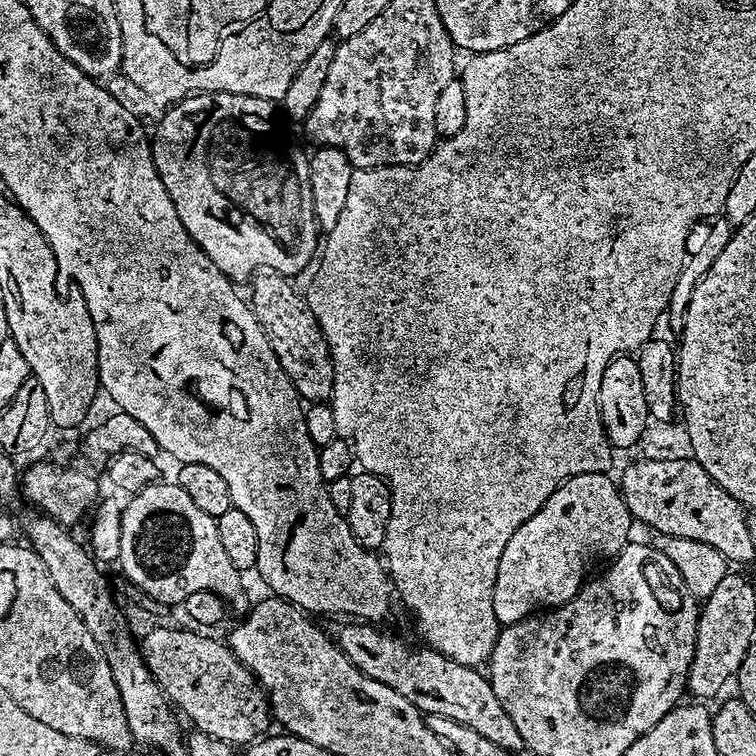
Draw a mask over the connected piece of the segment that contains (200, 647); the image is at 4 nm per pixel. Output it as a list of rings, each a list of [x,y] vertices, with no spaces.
[[[153,627],[152,633],[142,640],[144,660],[158,686],[164,691],[164,695],[179,709],[182,716],[184,711],[183,719],[185,721],[188,719],[195,731],[205,732],[223,744],[247,746],[257,738],[263,737],[269,731],[268,723],[271,725],[274,717],[270,711],[268,697],[264,695],[263,688],[256,683],[256,677],[252,675],[250,669],[238,659],[223,639],[215,640],[212,637],[215,635],[205,634],[200,630],[187,632],[184,628],[176,627]]]

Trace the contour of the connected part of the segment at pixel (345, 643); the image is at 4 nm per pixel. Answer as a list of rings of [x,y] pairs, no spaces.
[[[372,622],[341,624],[344,625],[334,633],[335,644],[353,666],[362,670],[364,676],[402,694],[402,698],[406,698],[406,702],[410,702],[425,717],[450,718],[450,722],[458,722],[458,726],[470,726],[470,730],[482,734],[489,742],[502,746],[505,754],[525,751],[518,726],[514,726],[510,714],[506,714],[506,706],[498,702],[491,679],[485,673],[483,676],[480,668],[462,666],[462,662],[454,662],[427,646],[421,647],[421,652],[415,652],[410,645],[383,632],[380,629],[383,627]]]

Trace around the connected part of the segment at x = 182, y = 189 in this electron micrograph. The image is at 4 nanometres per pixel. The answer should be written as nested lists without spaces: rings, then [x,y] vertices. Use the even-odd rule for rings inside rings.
[[[197,92],[187,96],[185,100],[171,105],[165,112],[168,113],[161,118],[156,133],[153,131],[150,136],[154,166],[162,178],[162,186],[166,186],[166,194],[170,194],[170,202],[174,202],[174,210],[178,210],[178,218],[182,222],[182,226],[188,231],[193,242],[204,251],[206,258],[210,258],[210,262],[214,262],[214,266],[218,266],[218,270],[233,282],[251,281],[253,276],[265,270],[275,272],[277,276],[296,278],[296,275],[308,263],[311,265],[317,259],[322,232],[314,214],[314,198],[308,173],[309,157],[306,152],[304,156],[302,149],[295,148],[288,141],[287,134],[280,129],[280,124],[276,121],[277,105],[270,100],[253,96],[239,96],[229,92]]]

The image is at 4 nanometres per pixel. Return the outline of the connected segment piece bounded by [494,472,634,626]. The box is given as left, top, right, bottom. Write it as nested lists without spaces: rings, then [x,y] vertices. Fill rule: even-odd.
[[[595,472],[570,478],[560,484],[550,498],[546,498],[534,518],[526,518],[526,522],[514,530],[510,542],[506,542],[506,550],[502,550],[502,558],[498,558],[498,578],[494,578],[494,618],[498,618],[501,626],[526,620],[529,616],[570,602],[570,598],[578,595],[580,587],[585,584],[591,564],[599,560],[611,561],[630,543],[631,536],[628,535],[632,532],[634,521],[617,481],[610,477],[608,472]]]

